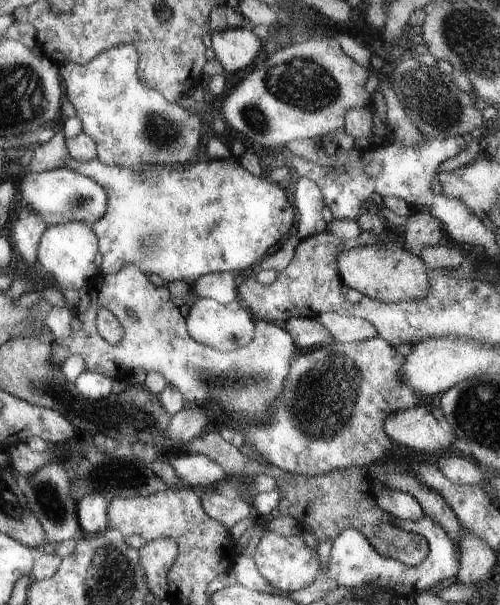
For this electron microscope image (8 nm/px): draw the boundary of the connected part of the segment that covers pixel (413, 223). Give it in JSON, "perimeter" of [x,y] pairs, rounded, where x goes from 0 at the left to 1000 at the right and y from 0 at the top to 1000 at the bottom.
{"perimeter":[[[826,350],[810,367],[806,390],[810,390],[806,410],[822,420],[838,420],[854,407],[874,407],[882,390],[890,390],[890,380],[886,370],[862,354]]]}

